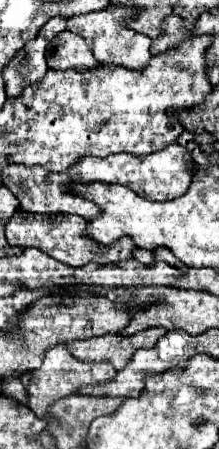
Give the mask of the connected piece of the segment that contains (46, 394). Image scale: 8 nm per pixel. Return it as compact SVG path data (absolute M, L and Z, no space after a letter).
M58 344L58 346L52 346L50 350L46 350L46 356L44 356L44 362L38 370L32 370L32 372L26 372L20 376L26 392L28 392L28 408L38 416L42 418L48 410L48 406L54 402L54 400L60 400L64 396L70 396L74 394L74 390L78 390L80 386L84 384L102 384L102 382L108 382L112 380L116 374L114 366L110 366L108 362L78 362L78 358L74 358L70 354L70 350L66 348L66 344Z

